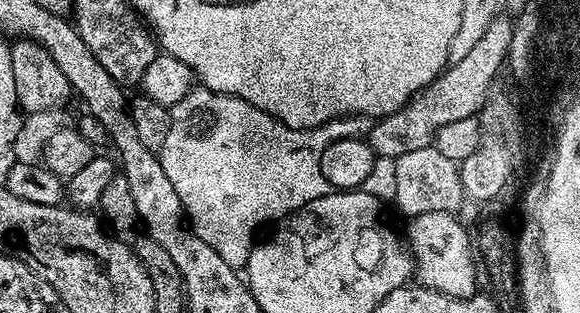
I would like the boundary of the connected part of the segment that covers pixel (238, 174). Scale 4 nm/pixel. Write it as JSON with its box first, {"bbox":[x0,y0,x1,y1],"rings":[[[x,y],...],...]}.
{"bbox":[157,86,372,270],"rings":[[[202,86],[192,87],[191,92],[185,94],[169,111],[171,116],[169,134],[165,137],[164,145],[157,152],[161,166],[166,177],[169,178],[169,182],[173,184],[173,190],[177,190],[177,198],[181,198],[181,206],[190,227],[202,240],[209,242],[209,246],[213,246],[213,250],[217,250],[217,254],[221,254],[221,258],[225,258],[225,262],[229,262],[229,266],[236,270],[246,269],[249,254],[254,250],[257,243],[255,235],[266,224],[271,224],[274,220],[282,222],[288,216],[298,212],[299,209],[305,208],[309,202],[332,192],[332,186],[325,178],[325,174],[321,174],[321,154],[325,154],[325,149],[328,146],[333,146],[333,142],[338,140],[366,137],[372,126],[372,121],[365,116],[338,116],[335,120],[330,120],[329,123],[316,128],[290,128],[289,125],[282,124],[276,116],[270,116],[267,112],[262,112],[257,106],[245,102],[239,96],[226,96]]]}

